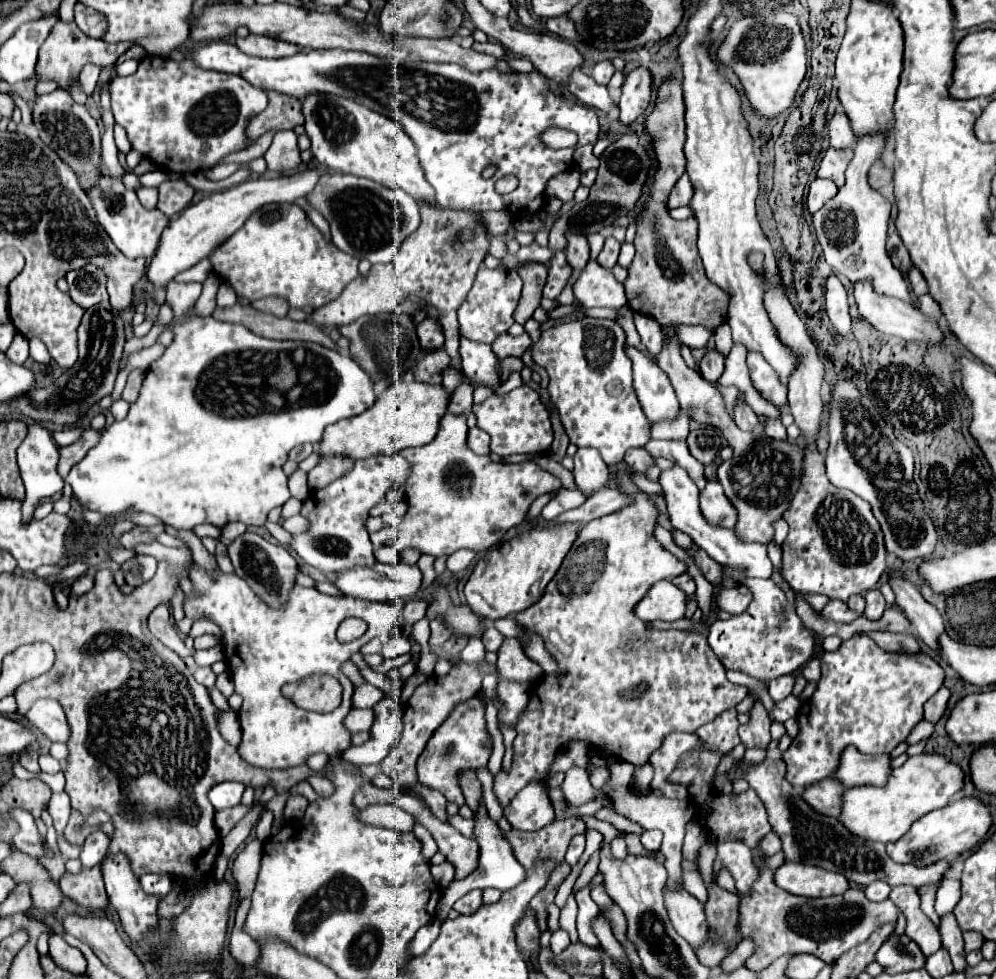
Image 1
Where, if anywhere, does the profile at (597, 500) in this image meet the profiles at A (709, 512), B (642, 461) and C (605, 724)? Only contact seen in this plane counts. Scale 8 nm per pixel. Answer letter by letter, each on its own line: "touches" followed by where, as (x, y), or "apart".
A: apart
B: apart
C: touches (618, 509)

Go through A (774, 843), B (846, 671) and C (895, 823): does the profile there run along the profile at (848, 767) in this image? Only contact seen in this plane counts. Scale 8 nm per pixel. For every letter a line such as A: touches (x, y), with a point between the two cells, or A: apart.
A: apart
B: touches (858, 751)
C: touches (871, 785)

